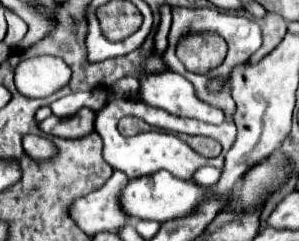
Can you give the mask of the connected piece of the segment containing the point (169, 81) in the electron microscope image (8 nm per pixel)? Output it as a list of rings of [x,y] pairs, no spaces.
[[[167,71],[161,75],[149,75],[139,83],[141,83],[141,99],[153,107],[165,109],[179,117],[195,117],[199,121],[213,125],[225,121],[225,113],[201,101],[195,93],[195,87],[179,73]]]

